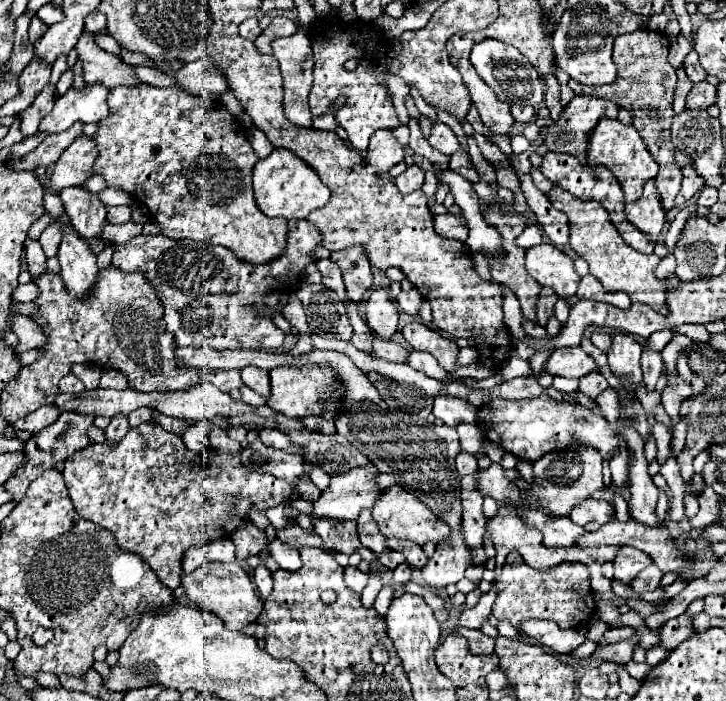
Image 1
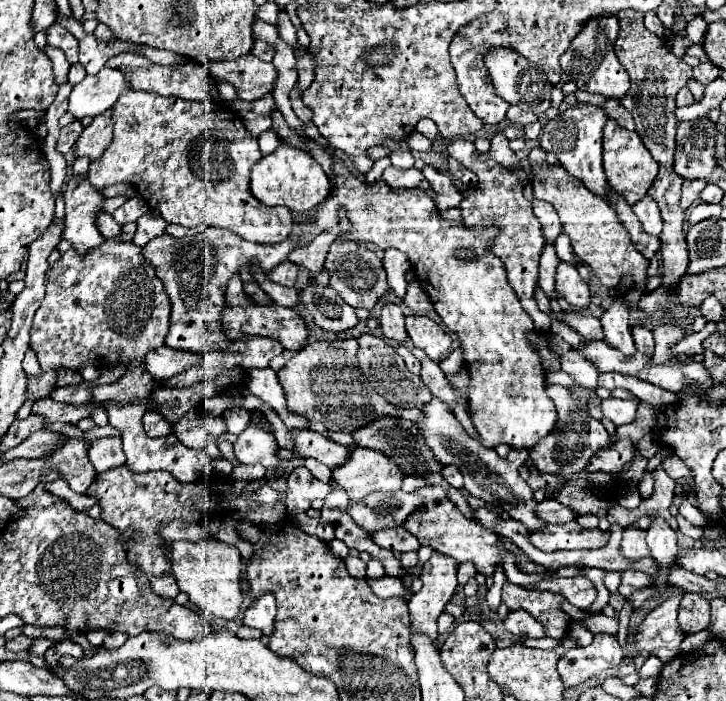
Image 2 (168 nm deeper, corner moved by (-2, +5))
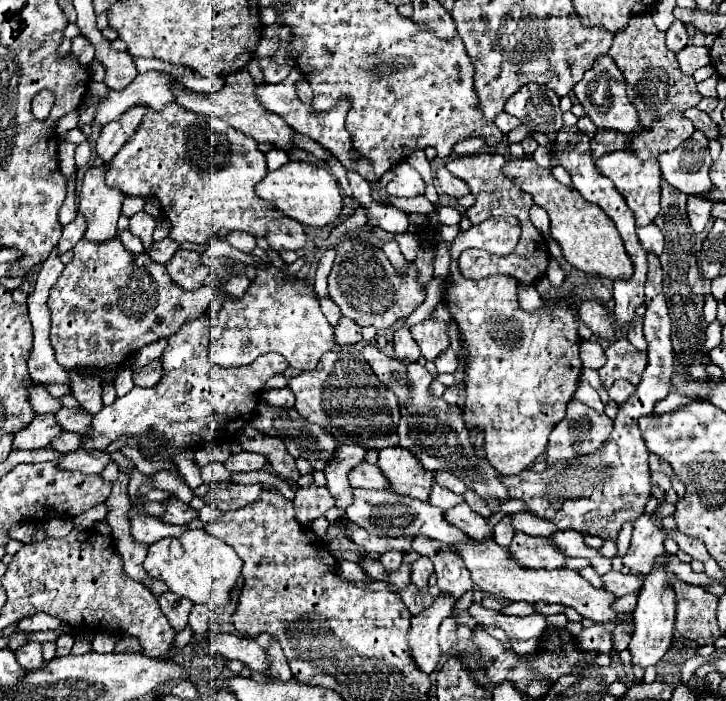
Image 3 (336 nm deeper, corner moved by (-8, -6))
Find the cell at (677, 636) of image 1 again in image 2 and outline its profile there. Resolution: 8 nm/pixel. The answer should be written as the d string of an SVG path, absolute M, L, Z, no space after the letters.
M684 593L678 611L678 623L684 633L698 633L710 625L710 603L698 593Z

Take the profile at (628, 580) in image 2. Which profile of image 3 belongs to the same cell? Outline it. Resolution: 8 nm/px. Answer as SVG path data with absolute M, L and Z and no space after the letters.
M608 572L602 576L604 590L612 592L614 596L628 596L636 594L642 588L642 576L636 574L622 574L622 572Z

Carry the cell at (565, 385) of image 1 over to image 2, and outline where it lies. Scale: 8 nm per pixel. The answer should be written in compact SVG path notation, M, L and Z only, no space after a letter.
M572 349L560 357L560 363L562 363L562 371L574 377L582 387L596 389L600 373L598 369L594 369L594 365L590 365L590 361L586 361L586 357L582 357L582 353Z

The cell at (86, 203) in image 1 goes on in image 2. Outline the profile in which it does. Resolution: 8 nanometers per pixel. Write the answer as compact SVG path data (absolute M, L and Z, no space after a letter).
M102 213L102 215L98 217L98 229L100 229L100 233L102 233L106 239L112 239L112 237L116 237L116 235L122 233L122 227L120 227L120 225L114 221L114 217L108 215L108 213Z

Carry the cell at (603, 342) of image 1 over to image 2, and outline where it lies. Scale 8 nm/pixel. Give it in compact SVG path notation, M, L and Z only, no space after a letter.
M552 311L550 317L554 321L562 321L566 323L568 327L572 327L574 331L578 331L580 335L584 337L590 337L592 341L602 341L604 339L604 333L602 333L602 325L600 325L600 319L592 317L592 315L582 315L582 313L562 313L560 317Z

